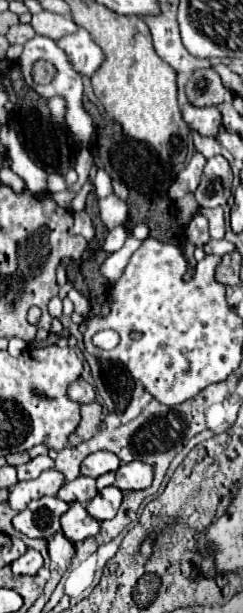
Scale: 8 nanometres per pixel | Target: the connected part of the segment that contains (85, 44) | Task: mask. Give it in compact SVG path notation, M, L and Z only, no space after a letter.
M78 29L74 35L62 37L58 41L58 47L68 55L74 71L78 71L86 79L92 79L92 75L104 61L102 49L92 41L88 31L84 29Z

